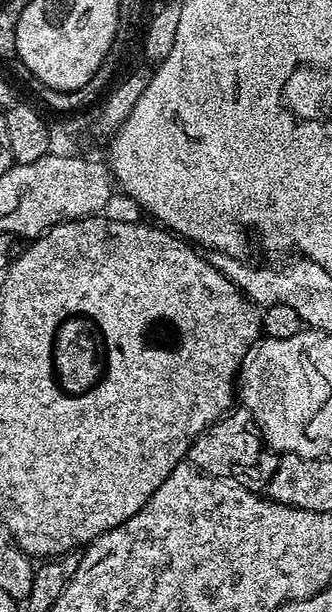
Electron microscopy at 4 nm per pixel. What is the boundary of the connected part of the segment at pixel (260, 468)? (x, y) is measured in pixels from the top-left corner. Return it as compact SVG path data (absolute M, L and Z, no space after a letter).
M231 409L222 418L217 419L207 431L202 431L196 441L192 441L188 462L191 467L198 468L203 475L211 475L213 479L229 479L231 483L239 483L249 491L261 492L269 488L272 481L272 473L276 473L279 456L266 442L258 422L245 411L245 409Z

